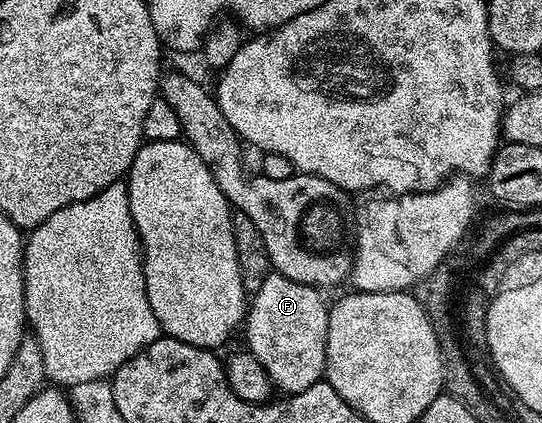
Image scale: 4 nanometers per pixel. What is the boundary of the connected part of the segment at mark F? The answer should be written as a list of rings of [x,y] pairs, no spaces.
[[[273,271],[249,302],[244,320],[247,350],[262,363],[273,386],[285,394],[301,393],[323,378],[329,306],[321,296],[315,286],[295,283]]]

